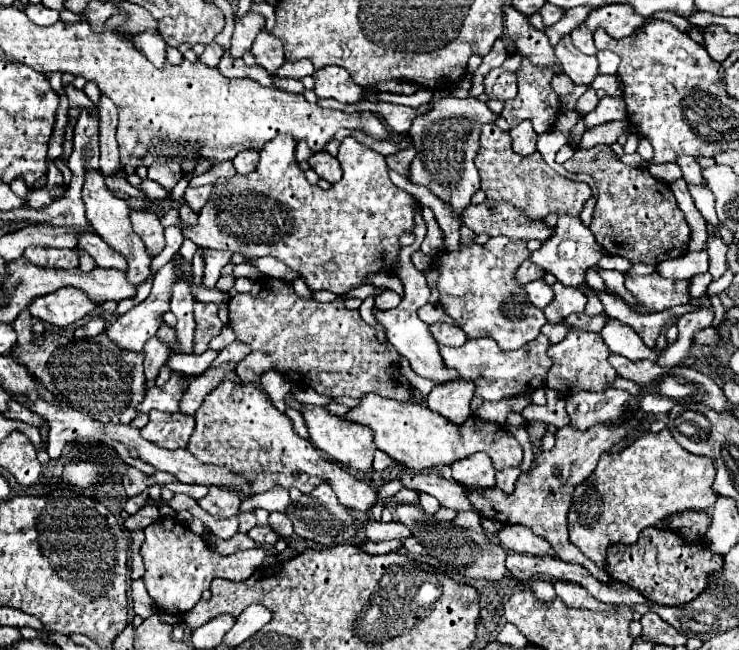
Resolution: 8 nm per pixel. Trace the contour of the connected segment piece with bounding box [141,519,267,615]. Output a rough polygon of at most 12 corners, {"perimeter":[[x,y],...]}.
{"perimeter":[[177,519],[145,527],[145,587],[183,615],[211,581],[249,579],[263,547],[219,555]]}

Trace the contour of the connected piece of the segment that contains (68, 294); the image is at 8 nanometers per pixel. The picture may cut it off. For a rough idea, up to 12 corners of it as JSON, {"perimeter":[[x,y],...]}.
{"perimeter":[[75,287],[35,299],[29,311],[67,327],[95,311],[97,303]]}

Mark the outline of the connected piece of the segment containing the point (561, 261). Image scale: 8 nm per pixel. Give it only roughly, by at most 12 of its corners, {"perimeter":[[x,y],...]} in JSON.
{"perimeter":[[561,213],[531,261],[565,287],[585,289],[587,315],[603,303],[587,269],[605,255],[581,217]]}

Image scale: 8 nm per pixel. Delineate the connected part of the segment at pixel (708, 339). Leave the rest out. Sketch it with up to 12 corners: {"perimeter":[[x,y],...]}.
{"perimeter":[[713,327],[697,331],[693,343],[719,345],[719,333]]}

